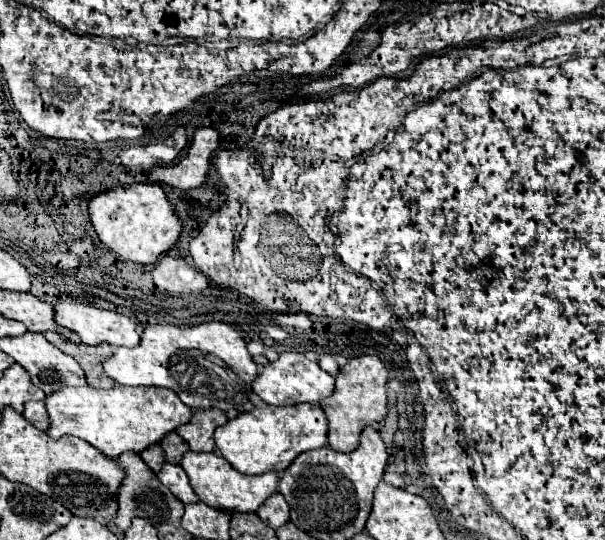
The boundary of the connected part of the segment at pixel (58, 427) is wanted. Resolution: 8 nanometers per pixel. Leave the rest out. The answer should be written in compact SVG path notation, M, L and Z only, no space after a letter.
M116 384L110 390L98 390L92 386L82 388L62 388L44 400L50 418L50 428L46 434L50 438L60 438L64 434L78 436L92 446L96 446L104 456L116 458L122 452L142 452L150 444L162 440L164 434L172 432L176 426L184 424L192 416L176 392L168 388L138 388Z

